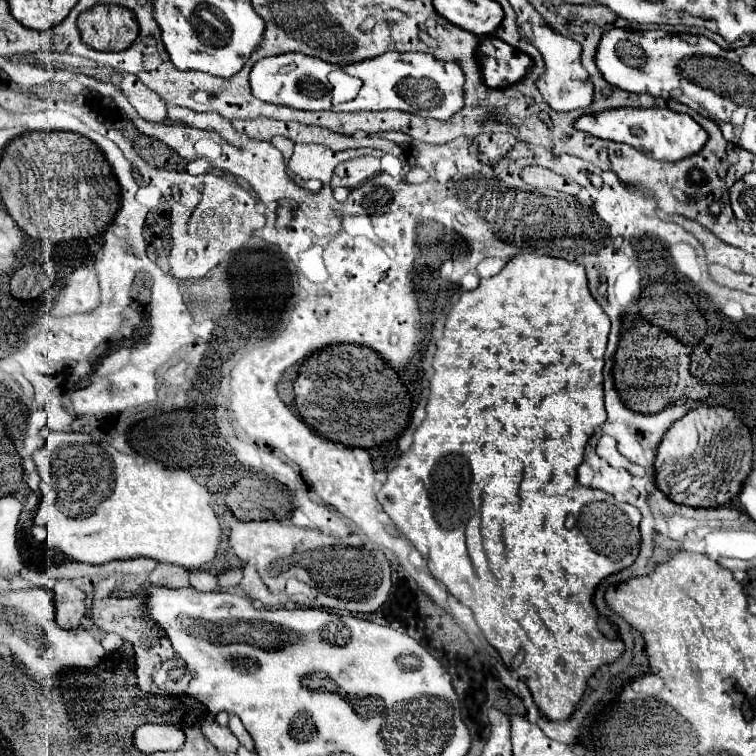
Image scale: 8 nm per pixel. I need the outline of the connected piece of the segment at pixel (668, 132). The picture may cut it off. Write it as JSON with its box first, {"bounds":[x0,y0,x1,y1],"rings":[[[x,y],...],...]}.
{"bounds":[573,107,707,161],"rings":[[[619,107],[619,109],[605,109],[597,113],[583,115],[573,121],[573,127],[585,133],[591,133],[599,139],[609,139],[617,143],[629,143],[635,149],[643,151],[645,155],[661,161],[679,161],[683,157],[689,157],[691,153],[697,153],[705,141],[707,133],[701,129],[701,125],[685,115],[677,113],[671,109],[661,109],[661,107]]]}

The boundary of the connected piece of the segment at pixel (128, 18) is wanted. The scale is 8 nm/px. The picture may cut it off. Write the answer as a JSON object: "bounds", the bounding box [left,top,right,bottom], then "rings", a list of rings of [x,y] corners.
{"bounds":[79,5,139,51],"rings":[[[97,5],[79,15],[81,39],[97,51],[123,51],[139,35],[135,15],[119,5]]]}

